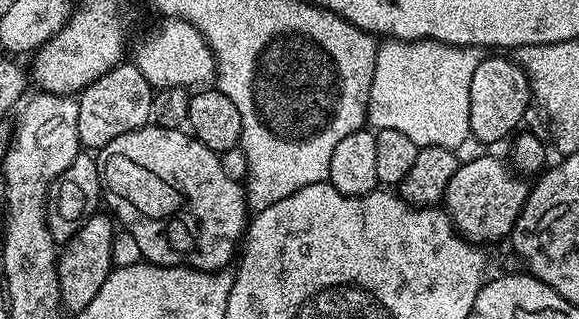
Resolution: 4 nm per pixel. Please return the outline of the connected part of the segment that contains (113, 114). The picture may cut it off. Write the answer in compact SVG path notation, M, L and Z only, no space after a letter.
M133 62L116 64L98 80L82 88L76 97L79 106L79 142L82 149L99 150L107 146L111 138L119 138L119 134L146 127L150 123L154 91L154 87Z

